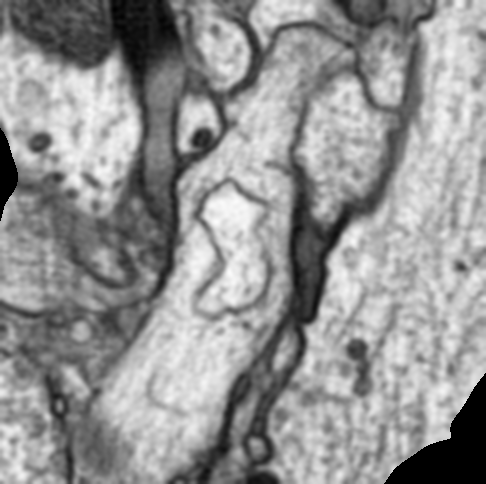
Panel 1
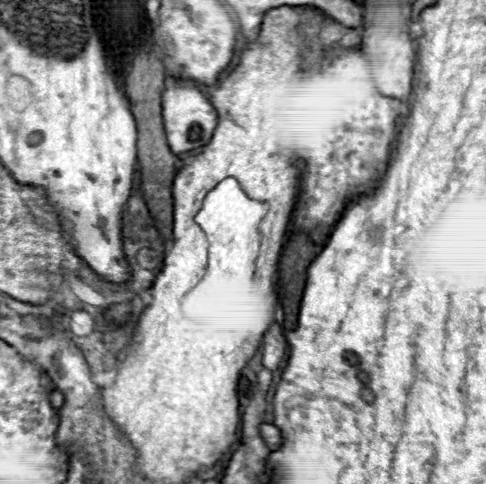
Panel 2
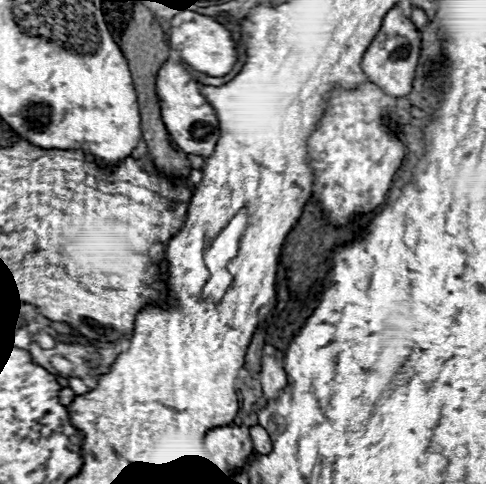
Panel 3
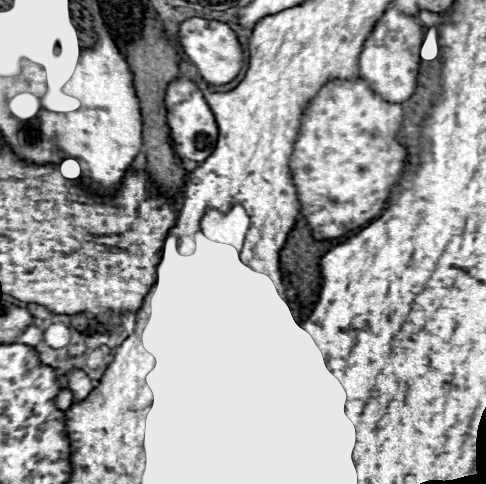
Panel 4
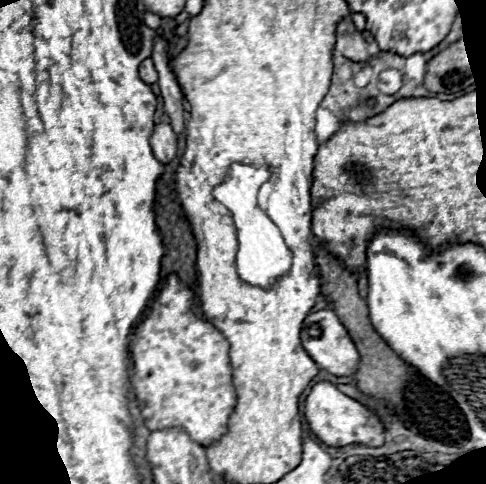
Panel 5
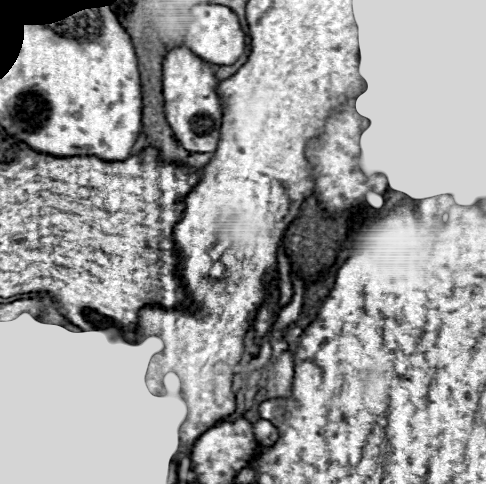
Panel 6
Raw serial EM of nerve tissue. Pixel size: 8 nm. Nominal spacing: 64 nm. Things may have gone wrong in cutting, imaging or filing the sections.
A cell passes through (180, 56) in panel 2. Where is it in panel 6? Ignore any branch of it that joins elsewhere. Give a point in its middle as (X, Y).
(213, 33)

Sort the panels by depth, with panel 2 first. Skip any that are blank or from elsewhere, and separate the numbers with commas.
2, 1, 5, 4, 3, 6

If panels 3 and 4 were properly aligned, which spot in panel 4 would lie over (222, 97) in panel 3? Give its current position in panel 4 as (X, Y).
(225, 102)

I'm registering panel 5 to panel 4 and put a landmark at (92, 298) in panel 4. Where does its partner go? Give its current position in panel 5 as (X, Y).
(367, 130)

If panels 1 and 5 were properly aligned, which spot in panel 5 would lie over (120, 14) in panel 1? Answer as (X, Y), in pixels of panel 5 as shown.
(450, 402)

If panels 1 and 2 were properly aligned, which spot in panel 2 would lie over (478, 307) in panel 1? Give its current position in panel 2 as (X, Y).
(478, 310)

